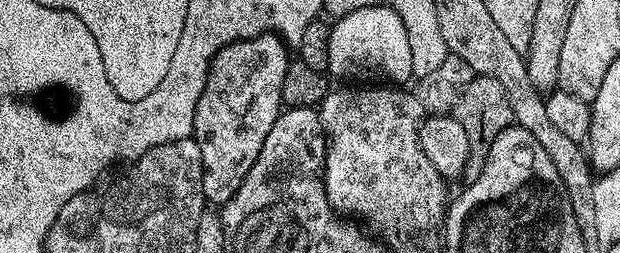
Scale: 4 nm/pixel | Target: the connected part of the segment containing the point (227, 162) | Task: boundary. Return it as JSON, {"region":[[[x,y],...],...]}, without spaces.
{"region":[[[260,32],[257,36],[223,45],[211,57],[207,82],[203,86],[203,94],[199,94],[199,106],[195,106],[191,135],[203,154],[203,194],[210,205],[224,206],[235,190],[243,186],[243,178],[247,178],[251,166],[255,166],[255,158],[259,158],[259,150],[263,150],[263,142],[267,142],[271,126],[275,126],[281,115],[283,78],[291,61],[291,52],[289,55],[288,51],[290,49],[277,33]]]}

